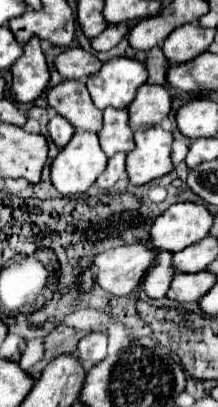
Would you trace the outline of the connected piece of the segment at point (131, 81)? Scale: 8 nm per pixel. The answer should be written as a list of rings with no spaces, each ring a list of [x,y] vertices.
[[[112,58],[104,62],[96,74],[88,76],[86,88],[100,110],[108,106],[126,108],[134,98],[134,90],[138,90],[146,78],[148,72],[142,62],[134,58]]]

